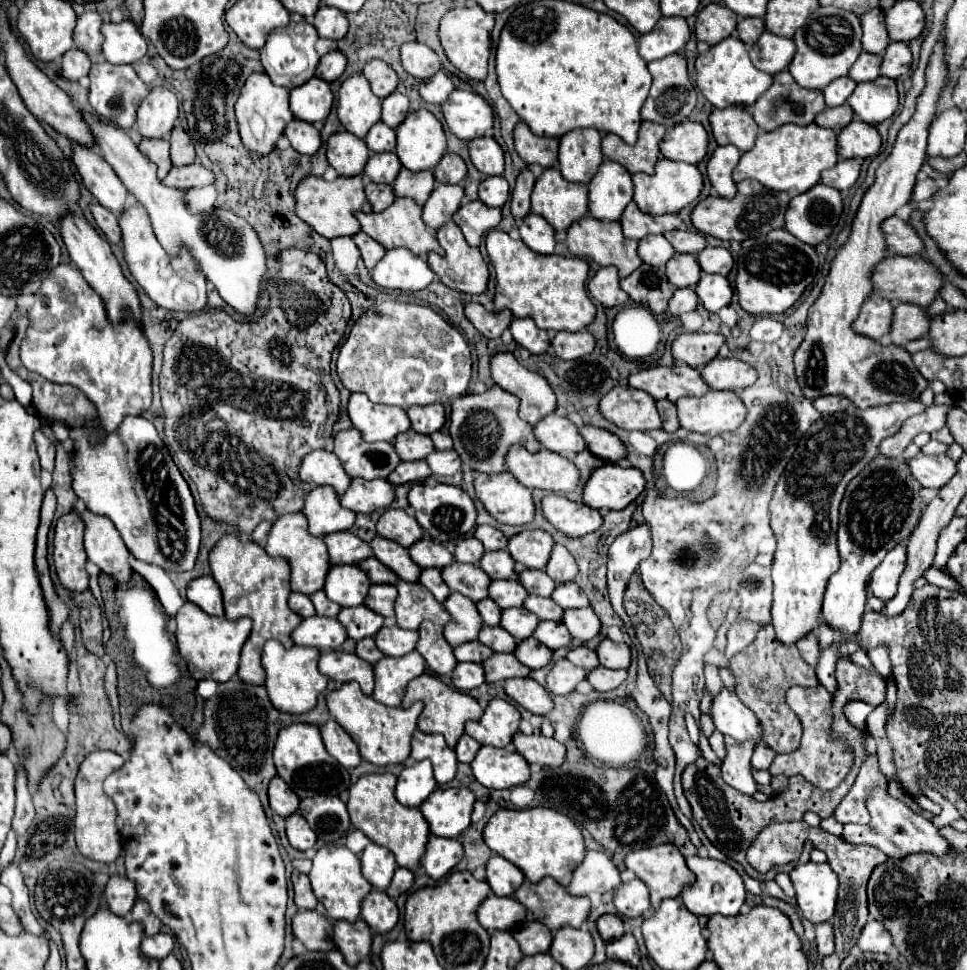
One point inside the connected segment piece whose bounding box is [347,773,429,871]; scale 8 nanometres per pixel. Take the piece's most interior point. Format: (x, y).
(374, 810)

